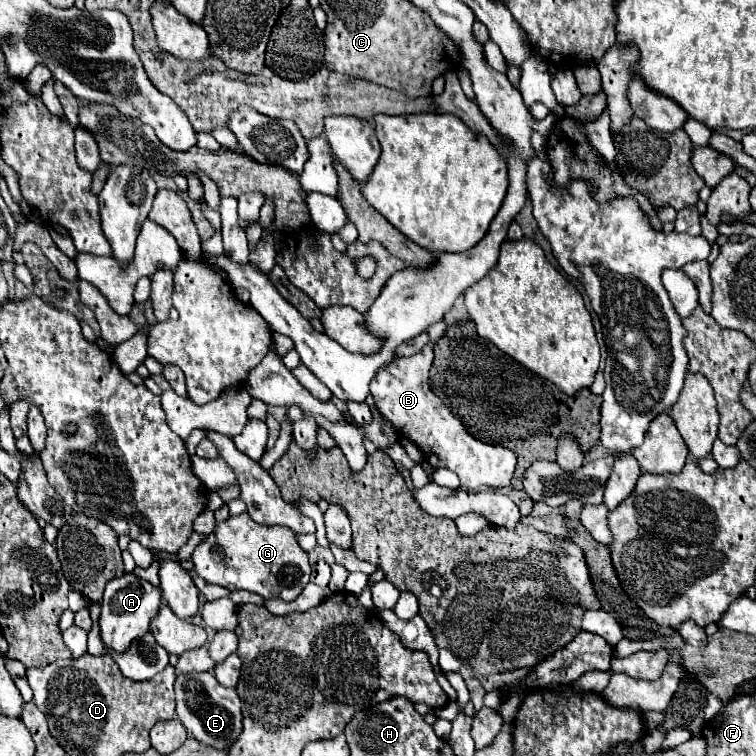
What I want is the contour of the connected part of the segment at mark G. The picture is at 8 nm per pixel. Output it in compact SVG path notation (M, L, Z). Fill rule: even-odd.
M248 514L230 516L226 522L218 522L214 532L208 534L206 540L194 550L192 562L194 562L196 574L202 576L206 582L220 584L228 590L250 590L260 594L262 598L278 596L284 602L296 600L296 596L304 590L304 586L310 580L308 554L298 546L296 534L286 526L260 526L258 522L252 522Z

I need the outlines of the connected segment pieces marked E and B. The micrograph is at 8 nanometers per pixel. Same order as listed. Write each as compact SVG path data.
M210 672L176 674L176 716L184 728L200 742L226 750L238 736L242 728L242 702L234 688L220 686Z
M443 320L430 325L426 330L430 334L430 342L418 354L410 358L396 358L396 362L390 362L388 366L376 372L370 384L374 404L392 422L400 436L412 440L422 450L424 460L432 468L448 468L456 472L462 482L462 488L476 490L488 486L496 490L502 486L510 486L516 466L516 454L512 454L512 450L484 444L472 438L464 430L464 426L450 414L450 410L446 410L442 400L430 390L428 370L434 358L434 344L438 338L444 336L446 328Z

